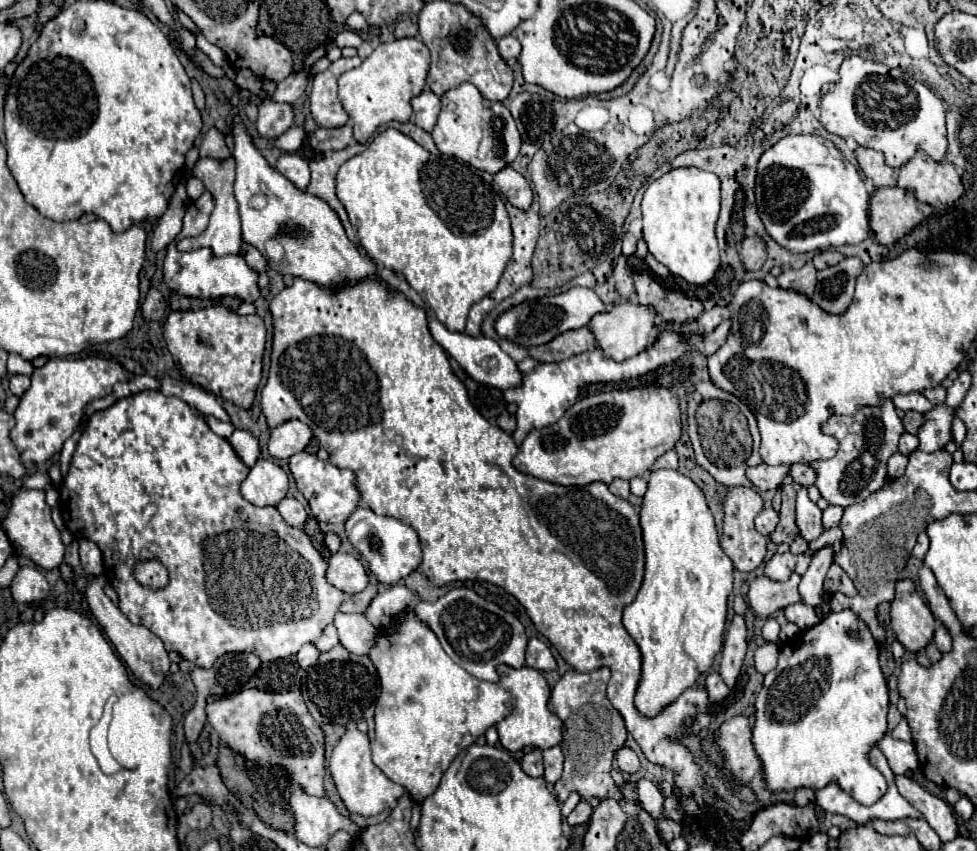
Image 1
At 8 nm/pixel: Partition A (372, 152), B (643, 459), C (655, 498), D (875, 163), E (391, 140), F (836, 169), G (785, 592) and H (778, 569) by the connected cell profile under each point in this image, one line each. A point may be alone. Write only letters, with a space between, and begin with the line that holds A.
A E
B
C
D
F
G
H

